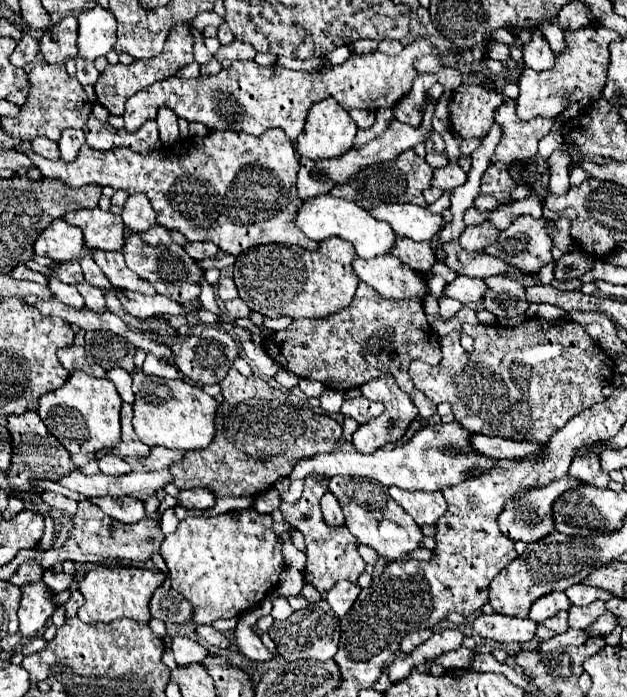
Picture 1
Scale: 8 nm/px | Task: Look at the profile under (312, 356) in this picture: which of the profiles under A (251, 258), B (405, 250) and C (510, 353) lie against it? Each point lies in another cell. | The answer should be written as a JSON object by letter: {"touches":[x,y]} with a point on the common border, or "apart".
{"A":{"touches":[332,314]},"B":"apart","C":{"touches":[428,363]}}

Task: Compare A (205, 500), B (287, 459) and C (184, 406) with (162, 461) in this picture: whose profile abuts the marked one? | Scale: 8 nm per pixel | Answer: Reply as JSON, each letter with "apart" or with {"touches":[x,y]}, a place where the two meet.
{"A":"apart","B":{"touches":[176,460]},"C":{"touches":[168,448]}}

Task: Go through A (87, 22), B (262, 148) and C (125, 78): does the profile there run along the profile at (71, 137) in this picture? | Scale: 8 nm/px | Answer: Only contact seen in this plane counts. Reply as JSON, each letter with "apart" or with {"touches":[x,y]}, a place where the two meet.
{"A":"apart","B":{"touches":[75,157]},"C":"apart"}

